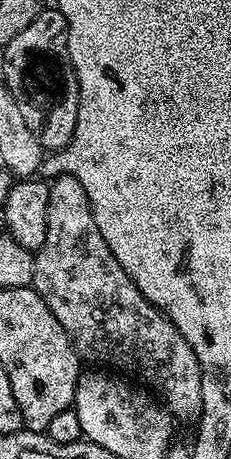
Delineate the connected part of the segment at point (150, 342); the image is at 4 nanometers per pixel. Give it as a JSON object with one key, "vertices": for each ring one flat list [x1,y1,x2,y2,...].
{"vertices":[[60,175,48,183,48,192,50,201,46,209,46,241,42,241,42,245,34,252,32,290,39,293,42,301,46,301,50,313,58,317,58,325,66,329,72,347,81,360,88,362,89,359,92,362,89,364,103,365,115,369,121,376,131,377,137,384,147,388,163,404,169,415,195,424,204,412,204,406,202,373,198,357,194,357,194,349,190,349,186,337,178,333,175,325,153,303,146,301,146,297,142,297,134,281,130,281,126,269,118,265,118,257,110,253,106,237,98,233,98,224,94,222,86,189,82,189,78,177]]}

